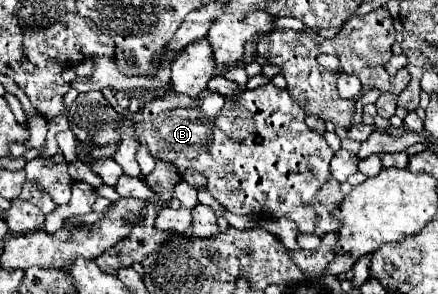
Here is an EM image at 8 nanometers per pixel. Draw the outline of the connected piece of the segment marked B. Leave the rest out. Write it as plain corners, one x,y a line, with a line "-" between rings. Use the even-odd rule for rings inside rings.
265,84
255,90
245,90
235,98
221,96
211,90
205,90
201,98
185,98
183,94
165,92
147,102
139,110
139,114
139,122
135,122
131,114
119,114
119,132
133,136
157,160
175,164
181,170
193,168
201,172
209,180
211,196
229,212
263,218
287,216
297,224
297,230
301,234
317,236
337,232
337,226
341,226
331,214
333,206
337,206
337,202
341,202
343,198
339,182
331,176
329,170
329,162
335,152
329,148
321,134
307,128
305,112
287,94
287,90
281,90
273,84

